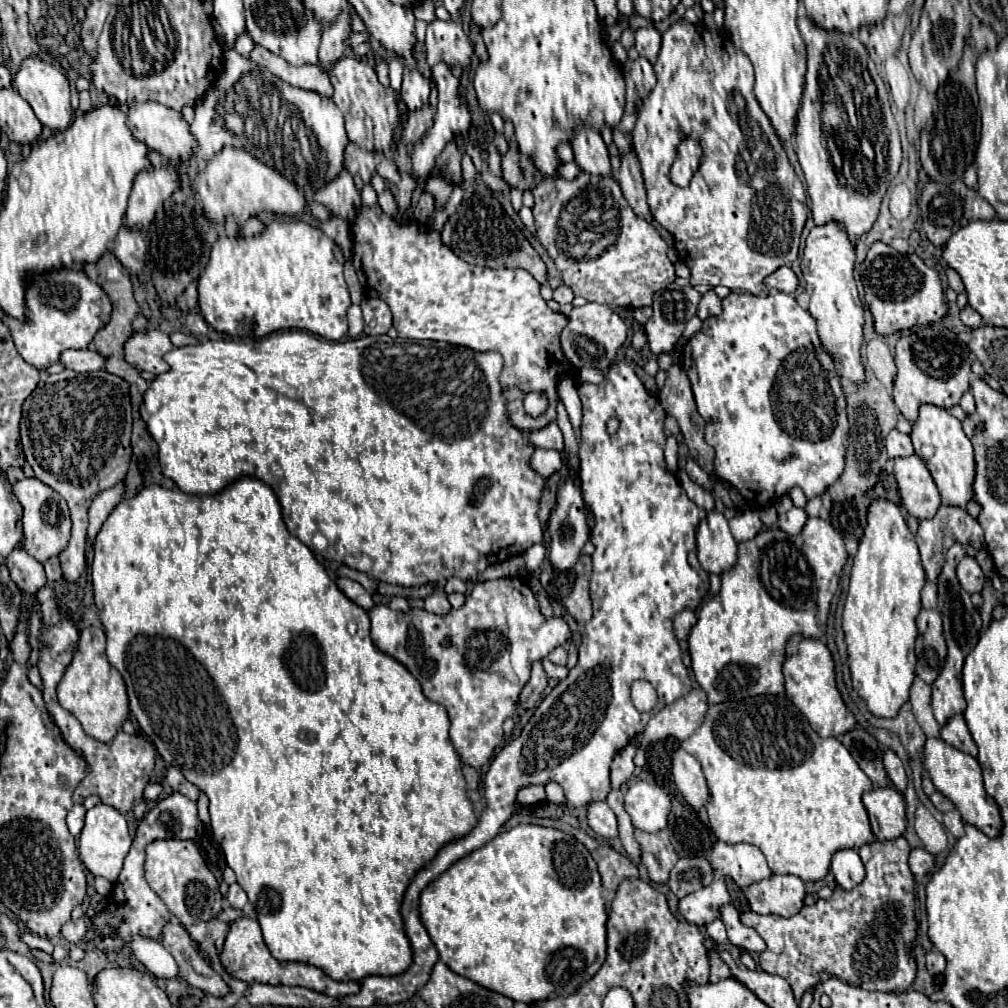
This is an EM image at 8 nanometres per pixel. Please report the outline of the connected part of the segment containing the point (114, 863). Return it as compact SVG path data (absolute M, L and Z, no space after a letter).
M97 804L95 808L87 810L85 826L79 836L79 856L81 856L81 862L85 864L85 868L93 876L103 876L109 882L115 882L123 868L123 860L131 848L131 842L133 842L133 838L129 836L127 820L121 812L117 812L115 808L111 808L107 804Z

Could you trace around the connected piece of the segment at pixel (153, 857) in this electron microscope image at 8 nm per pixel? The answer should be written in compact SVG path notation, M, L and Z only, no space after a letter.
M173 838L155 840L149 844L145 858L145 880L183 926L191 926L201 920L213 920L221 912L223 896L219 894L219 882L209 872L199 848L191 840Z

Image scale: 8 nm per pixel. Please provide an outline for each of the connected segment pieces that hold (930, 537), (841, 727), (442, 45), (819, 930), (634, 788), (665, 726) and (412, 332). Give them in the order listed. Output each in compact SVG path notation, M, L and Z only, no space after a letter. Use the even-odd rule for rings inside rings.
M941 506L941 508L937 510L937 514L935 514L931 520L919 524L917 544L919 544L921 564L923 564L923 570L925 570L925 574L927 574L927 580L937 580L937 576L939 576L939 572L941 572L941 568L943 568L943 562L945 562L945 552L947 552L947 550L949 550L949 548L957 541L968 543L969 534L971 534L971 546L977 551L984 549L983 528L979 526L977 519L967 514L965 508ZM962 534L965 535L963 536ZM966 534L968 534L968 538Z
M795 636L789 642L787 654L789 654L789 658L783 668L787 698L807 716L813 730L821 738L831 738L831 736L837 738L837 736L843 736L845 732L853 730L857 720L855 720L853 712L847 708L847 704L843 702L841 692L837 690L835 664L833 664L833 656L831 656L829 648L819 640Z
M433 20L427 26L425 54L429 66L445 62L449 66L459 66L465 70L473 62L473 46L469 38L465 36L463 28L451 20Z
M899 836L895 840L865 844L857 852L865 866L865 880L857 888L849 892L835 888L833 898L817 900L813 906L805 904L795 916L789 916L789 918L783 918L777 914L763 916L751 910L745 910L739 914L741 924L755 928L767 944L767 948L759 954L761 968L769 974L783 976L789 982L797 1000L801 1000L805 990L813 988L815 984L831 976L851 986L863 986L877 992L905 992L915 980L915 974L917 974L917 962L913 954L913 946L917 940L915 878L907 864L911 846L905 840L905 836Z
M637 780L625 794L625 810L629 812L635 828L645 832L659 832L667 828L671 798L663 786Z
M701 688L691 690L687 696L665 706L661 712L657 712L657 716L649 720L643 731L641 746L646 748L669 736L687 740L703 724L707 710L707 694Z
M361 206L357 218L355 218L353 224L351 224L351 234L353 234L353 266L355 266L355 272L359 274L359 280L365 284L365 288L367 288L369 294L375 294L375 296L381 298L383 302L387 302L387 306L391 308L391 314L393 314L393 328L399 332L401 338L411 338L411 340L425 340L425 338L429 338L429 340L443 340L443 342L449 342L449 344L473 348L473 350L477 350L477 352L497 350L497 352L503 356L503 360L505 360L503 372L501 372L501 386L517 386L517 388L523 390L523 392L543 392L545 398L547 398L547 402L549 402L545 414L541 414L539 418L527 416L525 410L523 410L523 402L519 402L519 400L509 402L509 404L507 404L507 414L509 414L509 420L513 422L513 426L533 432L533 430L539 430L539 428L547 426L551 420L555 420L555 416L557 416L557 414L555 414L555 402L557 402L557 396L559 396L559 394L557 394L557 382L559 382L559 378L561 378L563 374L571 372L571 364L567 364L565 356L561 354L561 346L559 346L559 334L561 334L561 330L563 330L565 324L567 324L567 316L563 316L563 314L559 314L559 312L553 312L553 310L547 306L547 302L545 302L545 300L541 298L541 294L539 294L539 282L537 282L529 272L525 272L525 270L521 270L521 268L517 268L517 270L491 270L491 268L479 268L479 266L467 264L465 260L461 260L459 256L455 256L455 254L441 242L441 236L439 236L437 230L425 228L425 226L419 224L419 222L399 222L399 220L387 216L379 206L371 206L371 208Z

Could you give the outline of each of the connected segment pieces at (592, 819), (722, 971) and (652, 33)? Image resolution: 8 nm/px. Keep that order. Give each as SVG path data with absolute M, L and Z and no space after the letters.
M605 800L589 804L587 822L595 834L601 834L603 838L615 838L617 836L617 816L609 808Z
M716 952L709 953L710 974L709 982L717 983L720 980L731 977L729 966L719 957Z
M639 28L635 30L635 48L639 56L647 58L651 64L657 58L657 52L661 48L661 34L655 28Z

